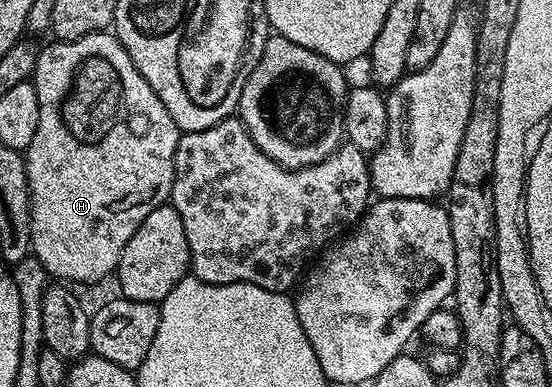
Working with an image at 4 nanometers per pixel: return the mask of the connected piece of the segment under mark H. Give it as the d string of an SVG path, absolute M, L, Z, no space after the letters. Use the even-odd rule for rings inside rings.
M100 31L90 33L84 37L78 37L75 41L52 40L52 45L42 46L39 49L39 58L35 64L33 74L33 84L37 91L37 103L39 104L39 118L37 119L37 135L33 135L33 143L29 143L29 147L25 151L25 160L27 162L27 186L31 192L31 251L34 260L39 260L43 264L43 269L47 273L52 273L52 278L58 279L63 283L75 283L71 281L103 281L107 276L114 274L119 267L119 256L121 251L125 251L125 243L129 243L129 239L133 239L133 231L137 231L137 227L141 227L141 223L145 219L145 215L149 215L149 211L153 211L157 207L168 204L171 188L173 187L173 179L175 178L175 152L177 151L177 143L179 142L181 131L177 127L177 123L173 123L173 119L169 115L169 111L165 111L165 103L161 103L161 99L157 99L157 91L153 91L153 87L149 87L149 83L145 83L145 75L141 75L141 71L137 71L137 67L133 63L133 59L129 59L129 55L125 51L125 47L121 47L121 43L115 38L114 32ZM163 183L163 191L157 191L159 195L163 193L167 197L155 197L155 187Z

